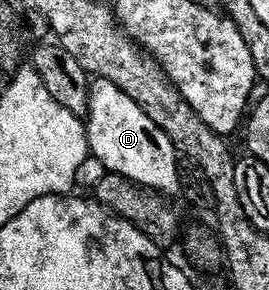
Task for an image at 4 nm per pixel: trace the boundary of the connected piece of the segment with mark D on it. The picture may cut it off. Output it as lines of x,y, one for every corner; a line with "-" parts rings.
103,77
91,80
90,104
84,117
84,124
89,156
100,159
100,163
104,163
107,171
124,175
137,185
144,185
147,189
153,189
163,195
179,192
180,157
174,152
174,144
170,142
168,135
164,135
164,131
160,131
160,127
156,127
156,123
152,123
152,119
148,119
146,112
135,101
128,99
128,95
124,95
124,91
116,87
116,83

